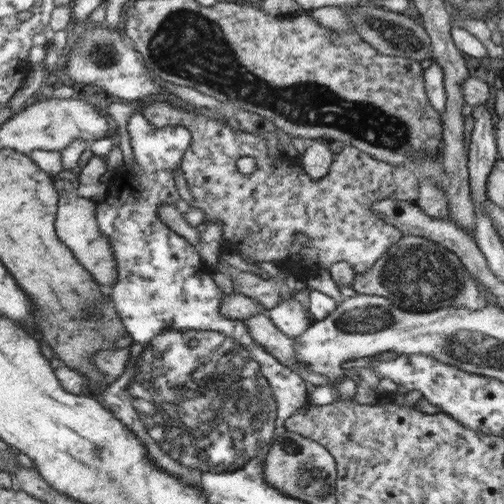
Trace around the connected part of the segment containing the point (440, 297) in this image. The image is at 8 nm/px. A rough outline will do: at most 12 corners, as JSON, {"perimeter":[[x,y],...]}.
{"perimeter":[[402,236],[351,289],[403,310],[480,310],[439,242]]}

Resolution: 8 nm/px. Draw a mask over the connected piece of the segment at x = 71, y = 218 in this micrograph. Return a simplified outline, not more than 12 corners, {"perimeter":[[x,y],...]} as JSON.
{"perimeter":[[61,192],[59,238],[101,285],[119,268],[98,202]]}

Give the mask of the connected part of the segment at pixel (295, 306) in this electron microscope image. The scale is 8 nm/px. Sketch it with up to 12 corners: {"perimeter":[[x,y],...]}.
{"perimeter":[[295,298],[267,312],[289,338],[297,339],[312,325],[309,312]]}

